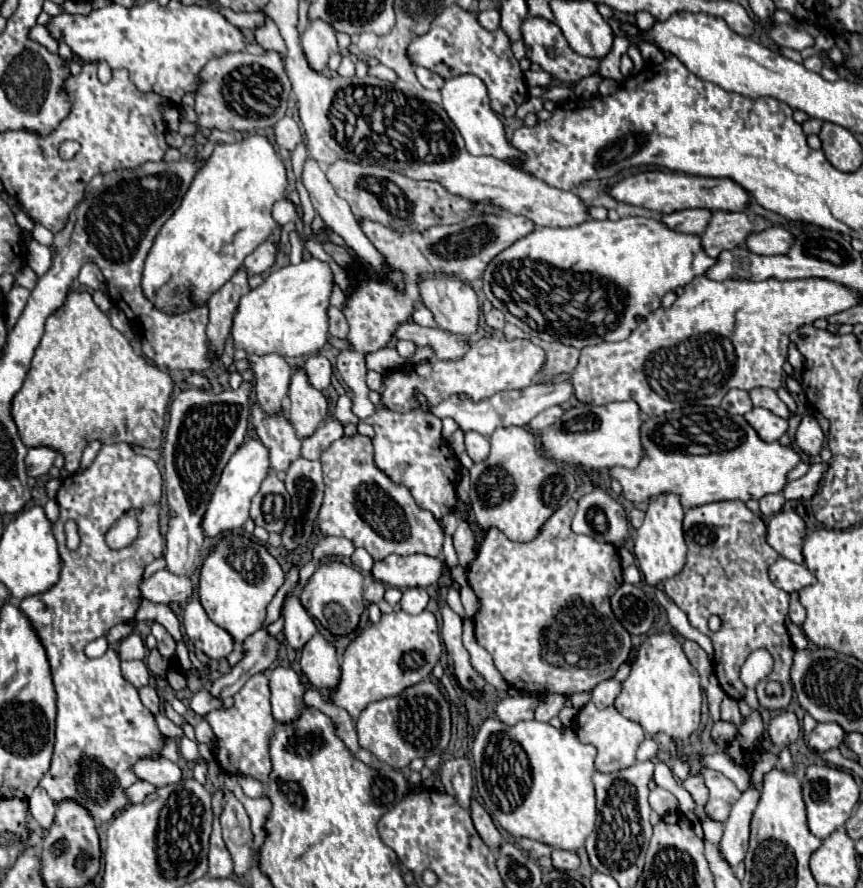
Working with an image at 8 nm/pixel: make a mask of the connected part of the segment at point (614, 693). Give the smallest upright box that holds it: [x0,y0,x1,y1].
[590,679,620,709]

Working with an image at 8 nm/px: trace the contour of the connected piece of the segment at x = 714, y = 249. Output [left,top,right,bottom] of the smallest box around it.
[700,213,768,257]

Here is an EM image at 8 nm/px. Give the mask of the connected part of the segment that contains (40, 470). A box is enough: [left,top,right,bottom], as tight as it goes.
[26,447,56,477]

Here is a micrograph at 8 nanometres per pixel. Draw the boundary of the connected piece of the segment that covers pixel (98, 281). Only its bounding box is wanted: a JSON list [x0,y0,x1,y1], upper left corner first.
[78,263,104,289]

